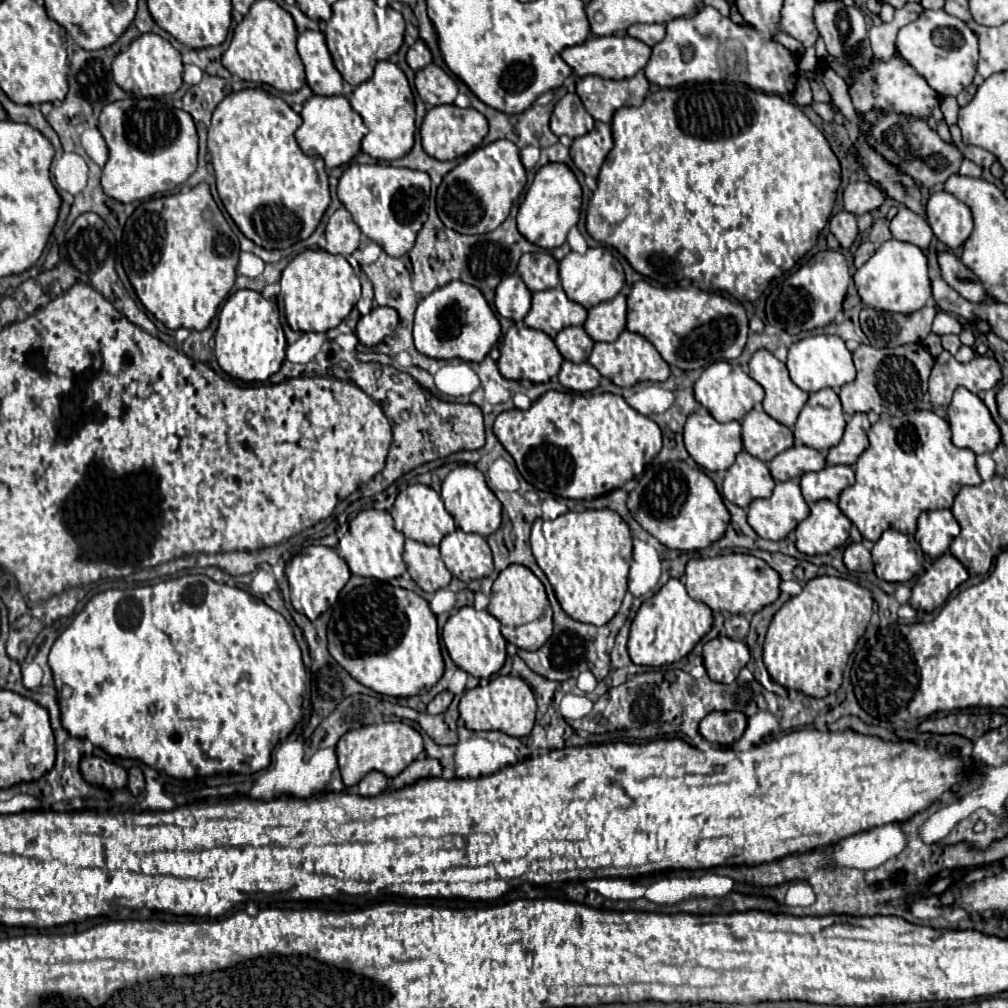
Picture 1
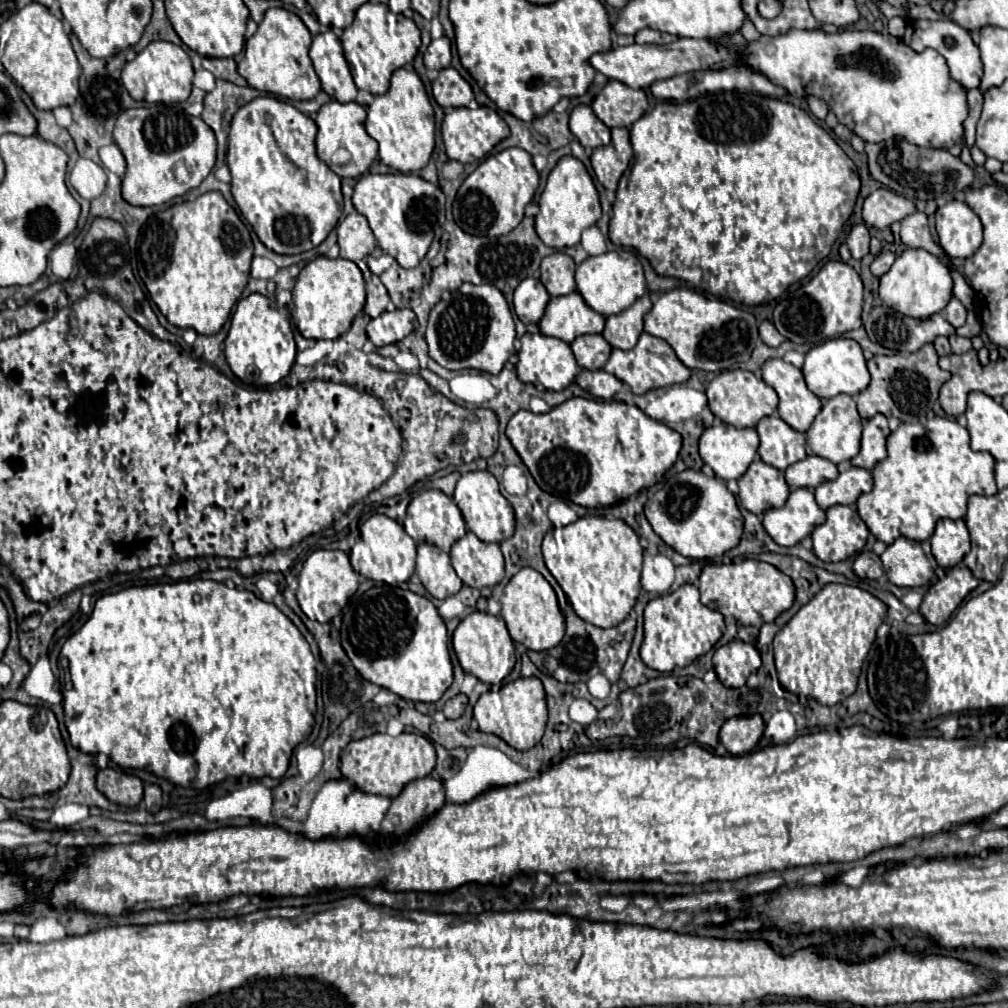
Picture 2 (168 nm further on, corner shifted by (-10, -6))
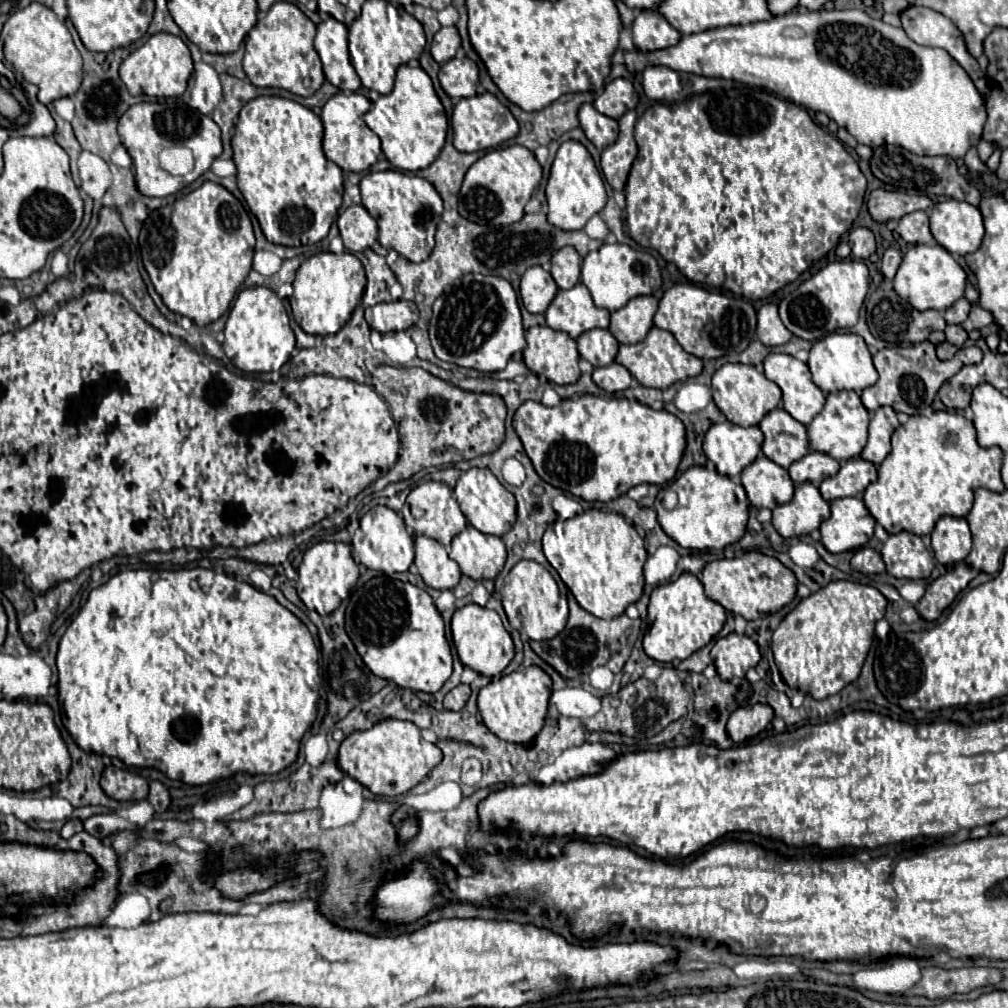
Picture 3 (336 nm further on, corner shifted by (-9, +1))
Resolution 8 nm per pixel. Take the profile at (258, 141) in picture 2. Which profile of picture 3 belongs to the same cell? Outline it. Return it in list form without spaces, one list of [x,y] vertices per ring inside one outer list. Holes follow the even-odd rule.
[[[257,97],[239,113],[231,139],[237,185],[271,243],[289,247],[313,245],[329,233],[341,207],[343,173],[325,157],[321,141],[321,119],[291,99]]]

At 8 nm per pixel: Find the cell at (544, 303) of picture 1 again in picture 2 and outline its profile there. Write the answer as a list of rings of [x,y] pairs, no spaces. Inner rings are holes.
[[[578,292],[552,298],[546,306],[542,320],[538,322],[540,332],[546,336],[572,342],[582,334],[600,334],[604,330],[604,316],[594,312]]]

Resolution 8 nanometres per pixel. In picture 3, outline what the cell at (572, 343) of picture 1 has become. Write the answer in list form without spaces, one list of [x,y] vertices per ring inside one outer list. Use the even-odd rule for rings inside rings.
[[[591,329],[577,339],[579,353],[593,367],[607,367],[615,361],[619,341],[607,329]]]

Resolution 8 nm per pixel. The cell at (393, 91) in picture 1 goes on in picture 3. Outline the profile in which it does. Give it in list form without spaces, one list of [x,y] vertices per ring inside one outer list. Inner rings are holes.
[[[401,65],[397,69],[395,89],[389,95],[381,95],[363,119],[367,127],[379,135],[389,163],[401,171],[419,171],[429,167],[443,149],[449,129],[445,107],[433,89],[431,77],[421,67],[411,65]]]

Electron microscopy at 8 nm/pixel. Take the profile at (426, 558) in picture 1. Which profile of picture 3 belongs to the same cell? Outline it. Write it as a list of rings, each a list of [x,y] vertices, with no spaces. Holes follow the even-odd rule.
[[[423,535],[415,537],[415,565],[425,585],[439,591],[453,589],[461,579],[461,569],[449,557],[447,547]]]

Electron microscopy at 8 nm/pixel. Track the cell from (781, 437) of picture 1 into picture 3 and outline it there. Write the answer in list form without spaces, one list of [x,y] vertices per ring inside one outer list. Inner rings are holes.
[[[777,407],[767,413],[759,427],[765,435],[763,453],[777,465],[787,469],[793,461],[809,453],[805,425],[795,421],[785,409]]]

